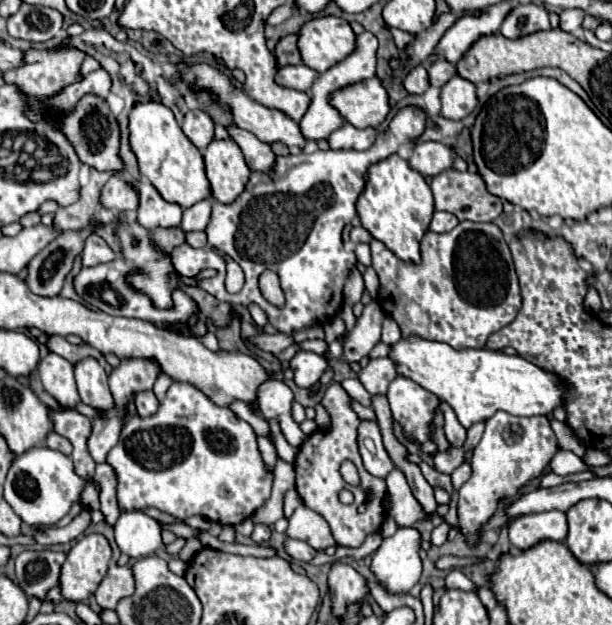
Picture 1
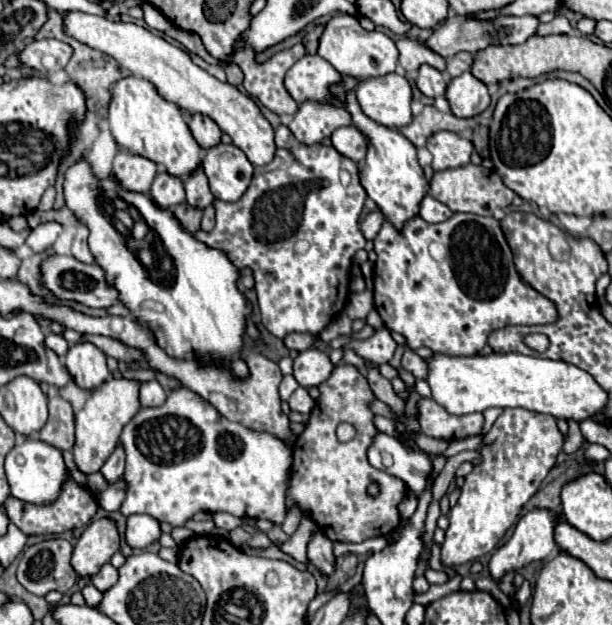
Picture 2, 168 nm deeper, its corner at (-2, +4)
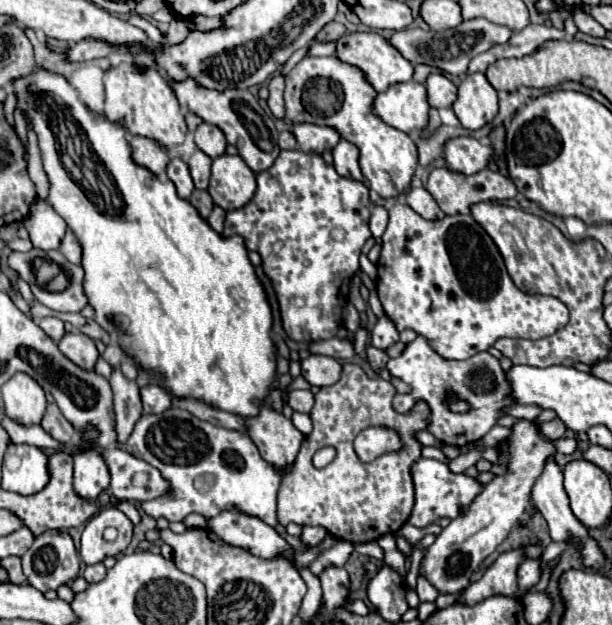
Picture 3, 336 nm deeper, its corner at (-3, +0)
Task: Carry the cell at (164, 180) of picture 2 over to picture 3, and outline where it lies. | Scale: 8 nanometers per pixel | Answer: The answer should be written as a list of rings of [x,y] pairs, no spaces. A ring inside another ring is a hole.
[[[172,158],[172,160],[168,162],[166,176],[168,176],[168,180],[174,182],[176,192],[180,194],[180,198],[186,200],[186,198],[192,194],[194,184],[192,184],[192,178],[190,178],[190,172],[188,172],[186,162],[182,162],[180,158]]]

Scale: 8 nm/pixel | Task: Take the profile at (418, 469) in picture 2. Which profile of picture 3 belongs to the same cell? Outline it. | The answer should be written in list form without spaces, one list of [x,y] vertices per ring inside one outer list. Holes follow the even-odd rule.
[[[432,458],[416,460],[410,466],[410,472],[412,472],[412,480],[414,480],[414,490],[416,490],[416,502],[414,502],[414,510],[412,510],[408,522],[418,528],[428,526],[442,516],[456,518],[460,514],[460,510],[464,506],[468,506],[474,500],[474,496],[482,490],[482,486],[474,478],[468,478],[464,474],[452,474],[444,462],[438,462]]]

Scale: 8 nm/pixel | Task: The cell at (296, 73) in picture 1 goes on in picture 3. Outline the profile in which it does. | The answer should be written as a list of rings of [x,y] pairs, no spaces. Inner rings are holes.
[[[306,56],[286,76],[286,118],[292,122],[310,122],[338,130],[342,138],[360,148],[360,168],[368,186],[382,198],[392,198],[410,188],[410,180],[418,166],[418,152],[416,144],[404,132],[390,128],[372,114],[370,104],[374,98],[376,90],[364,80],[364,74],[332,56]]]

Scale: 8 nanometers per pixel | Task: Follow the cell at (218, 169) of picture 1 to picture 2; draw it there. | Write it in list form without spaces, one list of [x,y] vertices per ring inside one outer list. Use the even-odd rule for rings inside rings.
[[[219,144],[203,154],[203,168],[209,178],[211,194],[217,200],[237,202],[253,176],[253,164],[235,144]]]

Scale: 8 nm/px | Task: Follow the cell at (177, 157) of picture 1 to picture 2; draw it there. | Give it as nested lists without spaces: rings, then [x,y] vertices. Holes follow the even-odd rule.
[[[125,76],[117,80],[111,88],[109,104],[109,124],[111,134],[119,146],[131,150],[133,154],[143,154],[153,162],[159,162],[163,170],[175,176],[187,176],[201,164],[201,146],[191,136],[189,126],[183,120],[181,110],[167,102],[163,96],[155,94],[155,88],[137,76]]]

